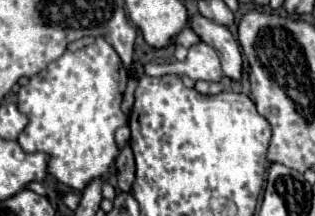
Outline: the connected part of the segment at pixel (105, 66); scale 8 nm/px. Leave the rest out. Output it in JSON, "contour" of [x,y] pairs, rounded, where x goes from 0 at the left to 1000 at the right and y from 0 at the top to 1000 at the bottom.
{"contour":[[[327,171],[263,227],[206,236],[54,431],[60,514],[92,542],[92,579],[60,625],[67,690],[149,708],[156,801],[213,866],[263,884],[289,829],[346,792],[378,708],[365,606],[403,579],[403,532],[384,514],[403,375],[403,319]]]}

